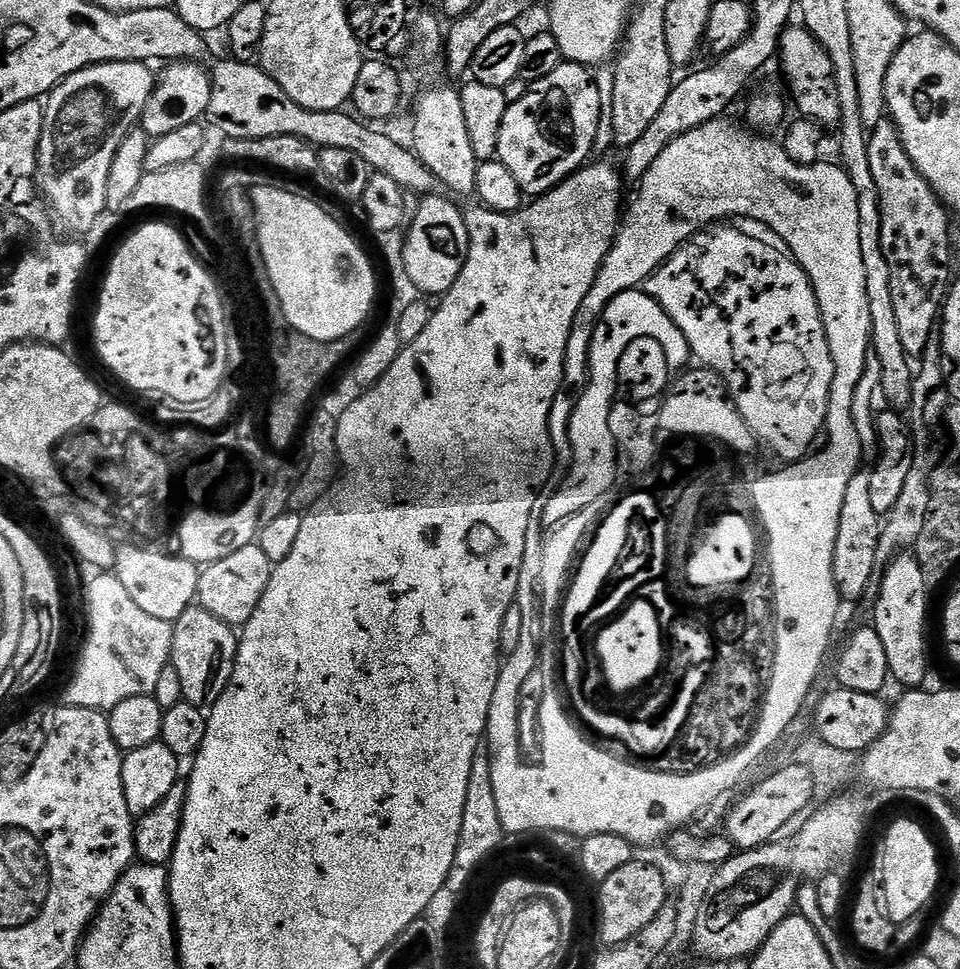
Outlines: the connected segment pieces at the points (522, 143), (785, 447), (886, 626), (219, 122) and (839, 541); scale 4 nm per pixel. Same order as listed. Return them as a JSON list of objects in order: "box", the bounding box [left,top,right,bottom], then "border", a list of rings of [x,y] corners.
[{"box":[496,62,600,197],"border":[[[561,62],[558,70],[550,70],[546,78],[531,81],[526,95],[508,105],[506,118],[502,118],[502,134],[498,134],[496,159],[506,166],[506,170],[510,170],[510,174],[514,174],[514,182],[518,182],[525,197],[544,195],[589,163],[588,155],[600,132],[600,88],[588,72],[591,71],[583,64]]]},{"box":[642,222,834,462],"border":[[[717,222],[709,227],[703,228],[698,234],[691,238],[679,248],[676,253],[661,266],[659,270],[650,278],[646,278],[642,285],[642,291],[647,296],[654,298],[666,310],[666,314],[682,330],[682,334],[688,343],[688,351],[693,357],[696,356],[703,367],[712,369],[719,374],[728,388],[728,394],[733,403],[736,404],[741,418],[749,424],[757,441],[761,445],[769,444],[780,456],[785,456],[785,461],[795,462],[805,457],[812,449],[812,443],[816,439],[821,439],[825,431],[828,420],[828,403],[830,402],[830,386],[834,382],[834,358],[830,354],[828,345],[828,335],[824,329],[824,319],[820,313],[820,307],[816,301],[816,292],[812,284],[808,281],[799,262],[792,257],[791,252],[784,245],[784,240],[778,234],[769,232],[763,227],[753,227],[753,232],[743,232],[740,228],[735,228],[732,222]]]},{"box":[874,554,930,690],"border":[[[901,554],[883,569],[884,581],[880,584],[880,597],[876,600],[876,621],[874,627],[878,638],[882,638],[882,647],[886,649],[886,662],[888,663],[888,671],[893,681],[897,680],[900,684],[905,684],[903,687],[908,690],[916,690],[921,687],[920,684],[928,676],[928,644],[924,641],[924,627],[928,624],[928,584],[930,584],[929,577],[924,575],[924,568],[920,565],[919,560],[912,554]]]},{"box":[206,59,441,194],"border":[[[227,59],[211,65],[212,93],[206,113],[207,119],[212,119],[213,126],[220,128],[221,137],[274,138],[290,134],[294,138],[302,138],[317,150],[328,147],[352,150],[368,163],[373,173],[394,178],[400,188],[408,188],[419,194],[432,194],[441,187],[440,180],[426,170],[411,147],[403,148],[398,141],[379,132],[376,129],[379,127],[361,122],[348,110],[306,110],[298,106],[298,102],[294,102],[294,98],[290,98],[290,94],[286,94],[286,90],[282,90],[282,86],[278,86],[278,82],[274,82],[274,78],[270,78],[263,68],[252,62]]]},{"box":[832,470,882,602],"border":[[[857,470],[852,476],[849,476],[846,494],[842,498],[842,514],[839,515],[838,538],[835,539],[832,573],[841,599],[846,602],[863,596],[870,584],[874,570],[877,571],[878,568],[876,560],[878,542],[881,538],[882,518],[874,510],[870,499],[871,477],[871,471]]]}]

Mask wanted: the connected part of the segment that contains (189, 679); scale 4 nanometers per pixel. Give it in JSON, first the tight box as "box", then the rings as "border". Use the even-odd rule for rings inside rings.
{"box":[170,607,237,709],"border":[[[190,607],[174,621],[170,662],[174,670],[178,670],[178,678],[182,682],[183,703],[207,709],[222,698],[234,674],[237,643],[233,625],[214,618],[214,614],[205,608]]]}

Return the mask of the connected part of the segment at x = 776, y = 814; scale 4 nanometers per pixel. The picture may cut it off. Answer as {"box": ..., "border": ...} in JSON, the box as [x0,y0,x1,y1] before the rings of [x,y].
{"box":[726,763,814,849],"border":[[[789,763],[789,768],[780,768],[776,773],[764,776],[756,787],[745,791],[728,816],[726,835],[737,849],[760,848],[777,839],[778,834],[812,800],[814,777],[802,765]]]}

